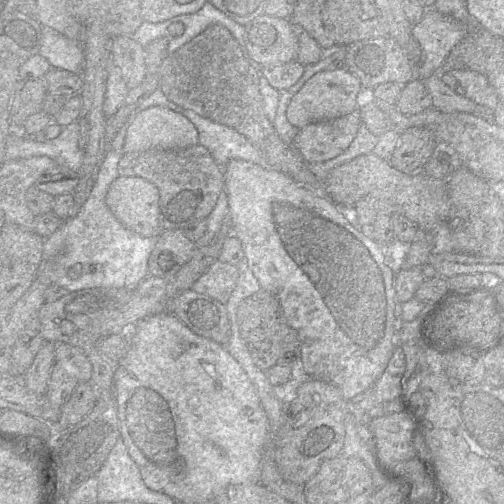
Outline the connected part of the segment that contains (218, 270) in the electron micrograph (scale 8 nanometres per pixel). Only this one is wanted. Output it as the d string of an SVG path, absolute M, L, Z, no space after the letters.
M216 260L193 283L191 289L225 305L235 286L237 277L236 265Z

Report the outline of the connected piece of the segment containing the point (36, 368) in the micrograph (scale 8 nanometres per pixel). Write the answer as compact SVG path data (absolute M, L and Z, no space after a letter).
M44 343L31 367L22 377L22 383L33 394L45 396L52 368L56 362L55 344Z

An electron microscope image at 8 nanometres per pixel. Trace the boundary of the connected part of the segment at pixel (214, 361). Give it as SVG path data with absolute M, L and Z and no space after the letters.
M164 311L140 321L126 355L118 362L114 373L114 391L120 438L129 455L137 464L145 485L156 492L164 493L179 503L201 503L215 500L229 485L259 481L263 445L268 434L268 420L256 389L240 364L229 354L226 347L213 340L193 333L177 317Z

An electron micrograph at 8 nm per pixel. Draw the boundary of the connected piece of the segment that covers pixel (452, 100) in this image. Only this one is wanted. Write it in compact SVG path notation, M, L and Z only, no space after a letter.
M439 73L427 78L423 83L432 98L432 107L442 113L469 113L494 122L495 111L448 88L441 81Z

